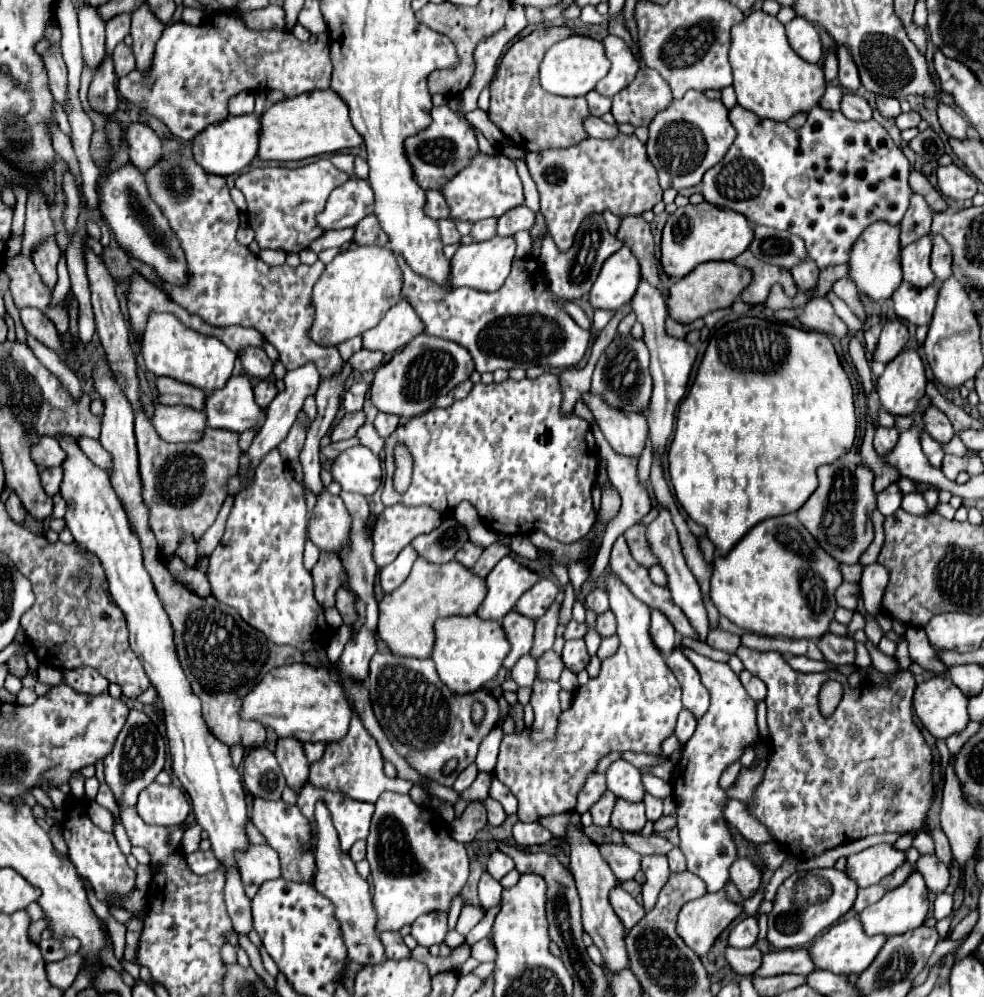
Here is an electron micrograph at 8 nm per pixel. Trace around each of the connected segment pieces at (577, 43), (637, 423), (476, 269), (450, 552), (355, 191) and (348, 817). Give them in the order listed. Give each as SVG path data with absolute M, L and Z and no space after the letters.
M568 36L566 40L556 42L544 56L540 64L540 84L546 92L558 96L586 96L596 84L608 74L610 60L604 54L604 44L590 36Z
M590 392L584 394L584 402L588 402L596 424L600 426L614 452L628 458L642 456L648 438L646 414L624 414L618 410L610 410L610 406L602 398L596 398Z
M496 236L486 242L472 242L468 246L460 244L450 260L450 286L454 288L466 286L480 292L496 292L510 274L514 250L516 250L514 238L502 238L502 236Z
M448 516L430 534L416 536L410 546L416 550L420 558L428 562L444 564L444 562L454 560L456 550L460 550L466 542L468 542L466 528L460 526L452 516Z
M350 178L338 186L320 214L318 222L324 230L340 230L356 226L364 216L374 212L374 194L368 180Z
M308 780L308 782L304 784L304 790L300 790L300 794L298 794L296 806L300 808L300 812L302 812L302 814L308 818L308 822L310 822L310 834L312 834L310 850L316 850L316 830L314 830L314 806L316 806L316 800L318 800L318 802L324 802L326 808L330 810L334 828L336 828L338 838L340 838L340 848L342 848L344 854L350 852L350 848L352 848L352 844L354 844L356 840L366 840L366 836L368 836L368 832L370 832L370 820L372 820L372 814L374 814L374 804L348 798L348 796L342 794L342 792L330 792L330 790L324 790L324 788L316 788L316 786Z

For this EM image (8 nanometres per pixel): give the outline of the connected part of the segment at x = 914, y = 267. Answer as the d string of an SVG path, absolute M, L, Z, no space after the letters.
M920 238L920 242L912 242L910 246L902 248L904 280L916 288L926 288L936 278L930 268L930 250L932 250L930 238Z

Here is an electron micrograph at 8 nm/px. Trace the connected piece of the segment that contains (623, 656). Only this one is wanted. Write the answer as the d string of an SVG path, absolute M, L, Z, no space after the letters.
M616 574L608 576L608 596L610 610L618 620L620 648L614 656L602 660L598 678L576 690L572 706L558 716L554 738L534 742L530 728L502 738L494 772L516 796L517 815L522 822L572 812L586 776L596 770L608 752L646 752L668 758L662 752L662 742L674 734L682 710L680 684L650 636L650 608Z

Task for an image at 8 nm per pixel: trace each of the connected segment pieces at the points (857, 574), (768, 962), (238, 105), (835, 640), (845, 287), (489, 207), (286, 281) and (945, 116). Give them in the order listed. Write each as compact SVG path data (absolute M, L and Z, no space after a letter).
M862 564L842 566L842 576L844 576L844 580L848 580L848 582L858 582L858 580L862 578L862 570L864 570Z
M806 948L772 950L762 956L762 966L756 970L756 976L770 978L778 974L808 974L808 970L814 970L814 966Z
M244 91L240 92L230 104L228 104L228 108L230 108L230 114L232 116L240 116L240 114L250 114L250 112L254 112L255 107L255 92Z
M828 632L818 642L818 648L822 650L824 658L834 666L854 664L854 660L856 660L856 642L852 638L840 638L840 636L834 636Z
M846 276L846 278L840 278L834 282L832 290L836 292L836 296L840 296L854 312L856 316L860 316L860 320L864 322L864 308L862 308L862 302L860 302L860 294L856 290L856 284Z
M478 152L468 168L464 168L460 174L456 174L446 186L444 186L444 198L448 198L450 206L450 218L460 220L484 220L490 216L502 216L504 212L522 206L524 204L524 190L522 180L516 172L516 166L512 160L502 156L486 156Z
M190 148L158 162L154 170L148 170L146 182L154 202L164 210L172 230L180 238L190 268L188 284L160 284L170 292L176 304L214 326L238 324L260 330L280 352L280 362L286 370L294 370L308 360L316 362L322 378L330 378L336 370L340 370L344 360L340 358L338 348L320 346L308 338L314 318L312 286L324 272L324 264L320 260L312 266L300 264L298 268L290 268L284 264L274 268L264 264L248 248L240 246L234 238L238 230L238 208L230 198L226 180L222 176L206 174L194 162Z
M938 104L938 120L942 130L948 136L956 136L956 138L964 138L964 134L968 134L968 122L966 118L952 106L948 104Z

